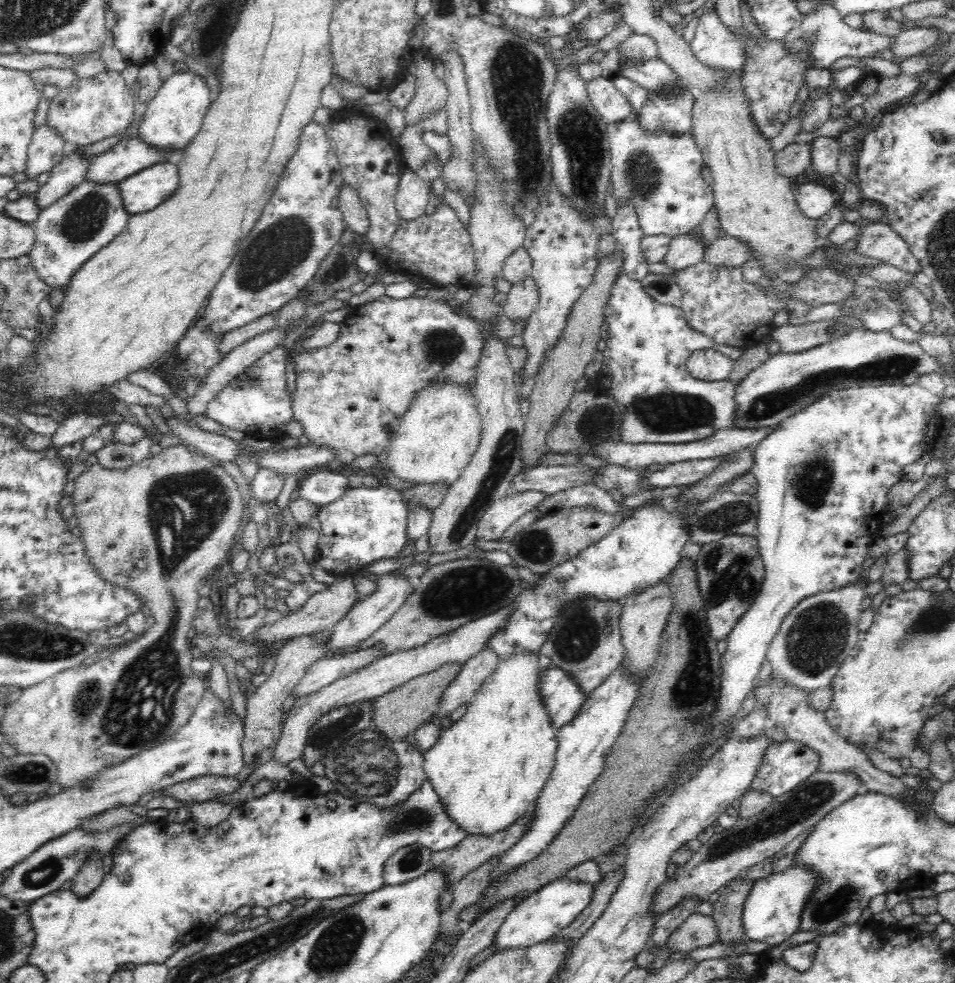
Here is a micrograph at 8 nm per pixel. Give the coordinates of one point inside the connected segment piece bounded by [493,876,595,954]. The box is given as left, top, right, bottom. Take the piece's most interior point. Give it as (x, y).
(541, 916)

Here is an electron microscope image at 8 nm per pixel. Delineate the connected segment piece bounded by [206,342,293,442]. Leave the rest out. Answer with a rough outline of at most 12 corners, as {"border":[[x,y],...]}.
{"border":[[280,342],[208,402],[246,437],[288,436],[293,400]]}

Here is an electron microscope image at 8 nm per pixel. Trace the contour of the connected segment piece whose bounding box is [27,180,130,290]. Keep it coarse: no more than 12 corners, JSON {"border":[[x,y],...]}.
{"border":[[82,181],[29,224],[28,258],[66,290],[126,228],[117,183]]}

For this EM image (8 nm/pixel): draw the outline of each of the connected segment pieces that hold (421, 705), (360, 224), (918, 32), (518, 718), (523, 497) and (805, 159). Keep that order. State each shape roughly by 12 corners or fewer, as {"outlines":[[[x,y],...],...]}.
{"outlines":[[[462,663],[374,699],[371,729],[400,742],[433,720]],[[342,184],[339,209],[348,229],[367,234],[369,216],[354,187]],[[905,27],[889,50],[905,60],[939,45],[939,31]],[[540,652],[500,657],[424,752],[466,835],[530,810],[558,742]],[[530,490],[494,502],[477,539],[496,541],[547,495]],[[810,143],[788,144],[774,154],[776,171],[802,177],[812,160]]]}

